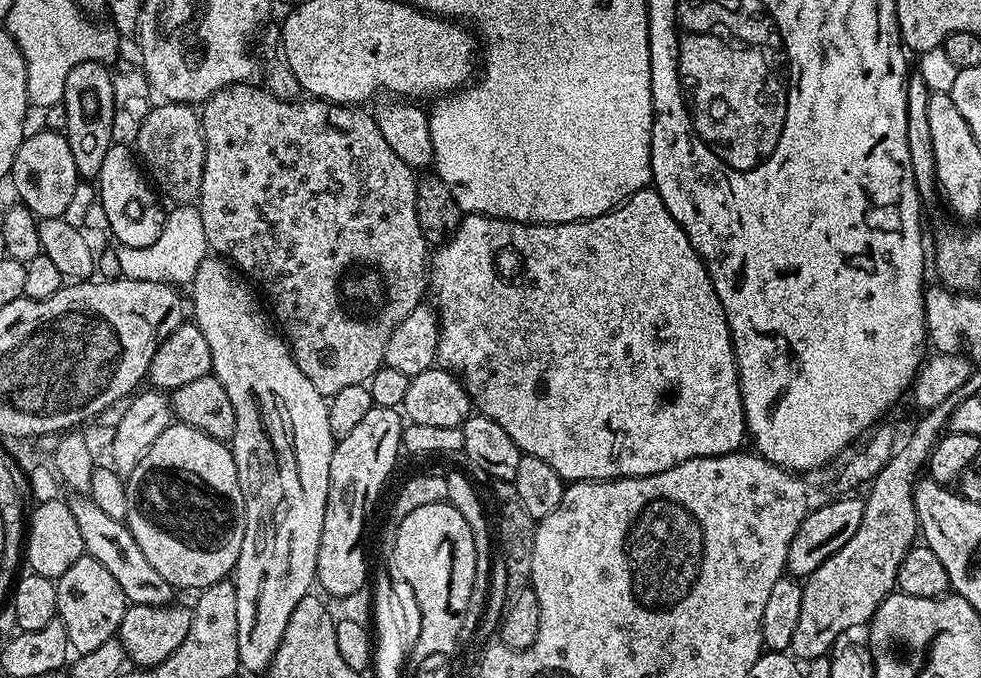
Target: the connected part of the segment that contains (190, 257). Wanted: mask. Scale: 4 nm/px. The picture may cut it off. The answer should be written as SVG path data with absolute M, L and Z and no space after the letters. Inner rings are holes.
M195 203L173 207L167 213L164 232L154 242L154 246L145 248L117 247L116 264L120 267L119 275L125 280L158 280L173 286L191 285L198 266L209 255L210 249L206 230L202 226L202 214Z

